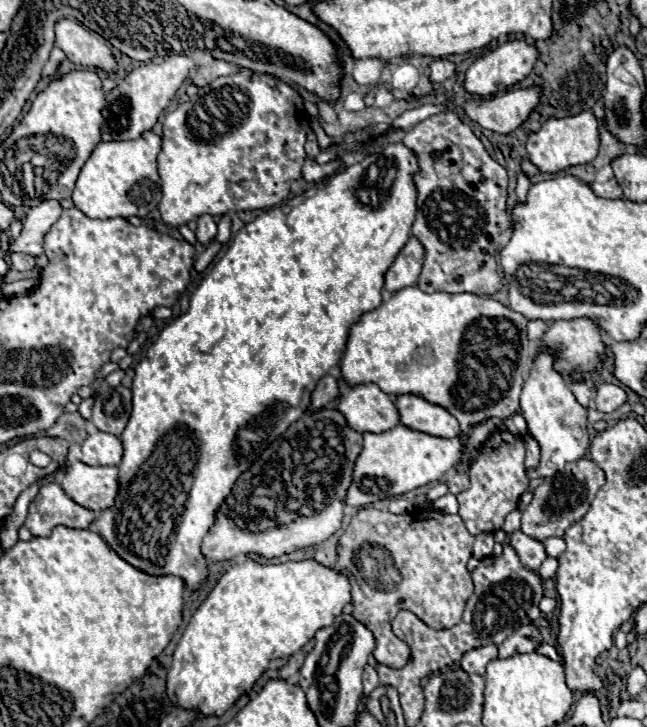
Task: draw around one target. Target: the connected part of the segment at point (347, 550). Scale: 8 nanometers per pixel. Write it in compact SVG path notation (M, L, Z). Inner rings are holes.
M362 508L356 512L338 540L338 558L332 570L344 574L350 580L354 604L352 616L374 634L376 648L372 654L376 662L390 668L402 668L408 662L408 646L390 630L390 622L394 620L394 614L398 614L398 610L412 610L420 620L436 630L450 628L462 620L464 604L474 592L472 576L466 568L468 560L472 558L472 544L474 536L464 528L464 522L458 514L444 514L424 508L416 508L412 514L402 516L376 508Z

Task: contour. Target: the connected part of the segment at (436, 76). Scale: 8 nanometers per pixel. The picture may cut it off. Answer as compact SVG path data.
M438 58L430 64L430 82L444 82L454 74L454 64L446 58Z

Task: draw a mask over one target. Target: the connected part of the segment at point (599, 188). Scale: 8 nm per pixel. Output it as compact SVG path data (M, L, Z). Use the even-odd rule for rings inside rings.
M608 180L608 182L604 182L604 184L594 182L590 188L592 188L592 192L594 192L596 196L600 196L600 198L622 198L622 188L618 186L616 180Z

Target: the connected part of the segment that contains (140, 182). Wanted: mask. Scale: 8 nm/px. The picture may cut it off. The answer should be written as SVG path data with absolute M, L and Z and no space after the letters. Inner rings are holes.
M144 132L138 140L128 142L100 142L76 180L72 194L76 208L90 218L146 218L160 202L160 176L156 168L158 152L160 136L154 132Z

